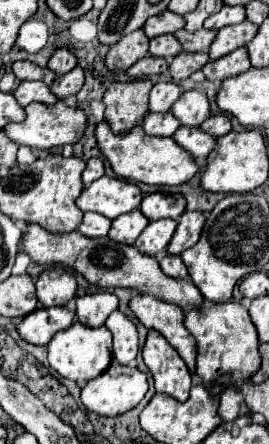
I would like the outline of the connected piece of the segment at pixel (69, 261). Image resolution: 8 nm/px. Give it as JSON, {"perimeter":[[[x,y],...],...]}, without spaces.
{"perimeter":[[[28,224],[26,232],[22,234],[20,240],[20,252],[28,254],[32,262],[36,264],[64,264],[74,268],[78,274],[82,274],[90,284],[96,284],[100,288],[134,288],[142,294],[150,294],[156,298],[162,298],[166,302],[172,302],[180,306],[182,310],[186,308],[200,308],[204,302],[204,296],[200,290],[188,282],[188,280],[176,280],[166,276],[158,260],[154,256],[146,256],[138,252],[134,246],[120,246],[108,236],[104,238],[88,238],[80,232],[68,232],[68,234],[52,234],[44,230],[38,224]]]}

